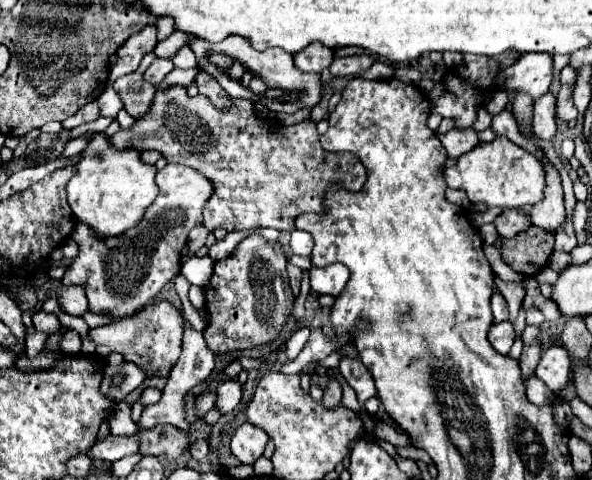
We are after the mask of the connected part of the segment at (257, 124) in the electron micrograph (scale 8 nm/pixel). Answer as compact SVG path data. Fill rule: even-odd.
M169 87L155 93L151 111L137 119L131 129L119 129L111 136L111 143L117 149L159 151L167 161L189 165L199 169L215 183L215 191L205 205L205 227L209 231L223 227L225 231L251 229L255 225L273 227L279 231L293 231L295 217L303 213L325 213L323 197L329 183L337 183L347 191L359 191L367 179L367 171L359 157L353 153L327 153L319 143L319 135L313 121L301 121L295 125L281 125L277 119L265 119L253 115L253 103L249 99L233 99L233 107L223 113L215 109L207 97L187 97L185 87Z

